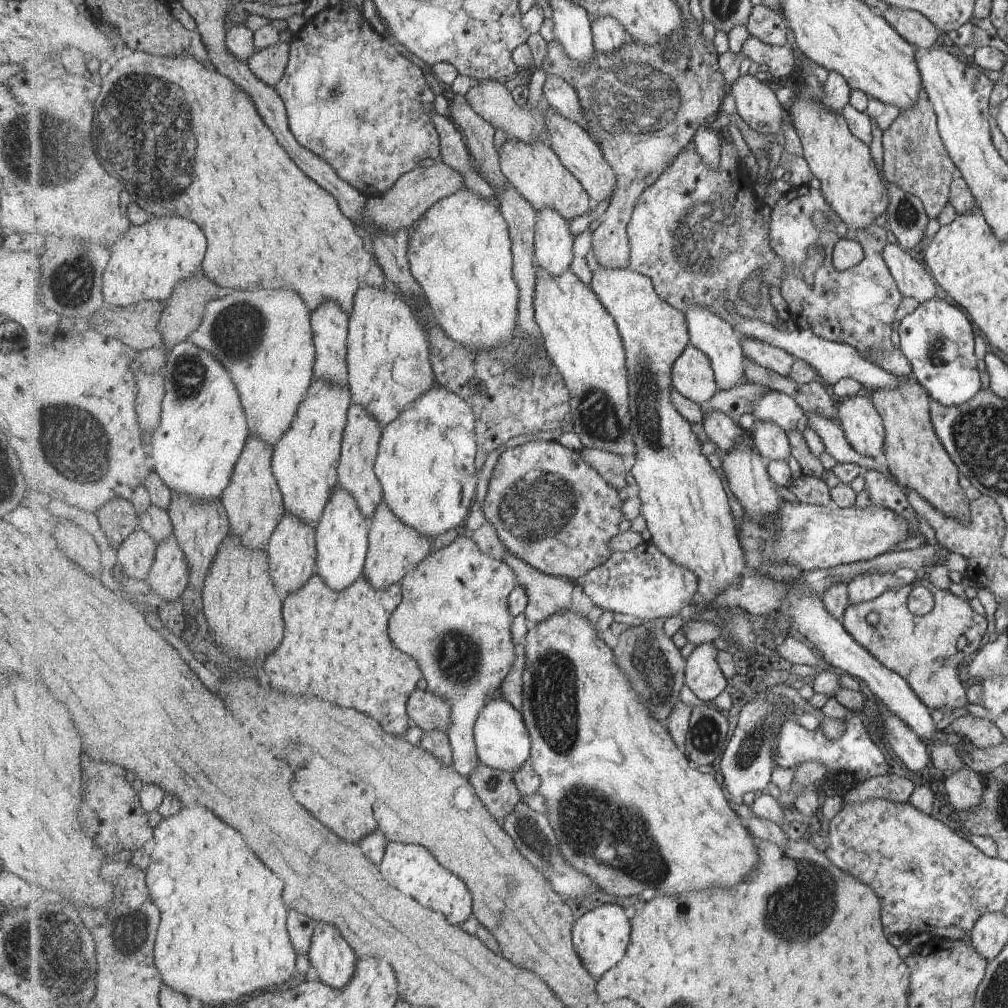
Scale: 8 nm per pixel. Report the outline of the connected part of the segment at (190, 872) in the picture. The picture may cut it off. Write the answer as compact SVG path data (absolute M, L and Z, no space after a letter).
M207 806L183 808L154 829L150 857L149 892L161 906L161 934L157 934L155 954L165 986L187 996L195 994L203 1002L227 1004L281 984L297 972L296 947L287 932L283 880L259 860L239 830Z

